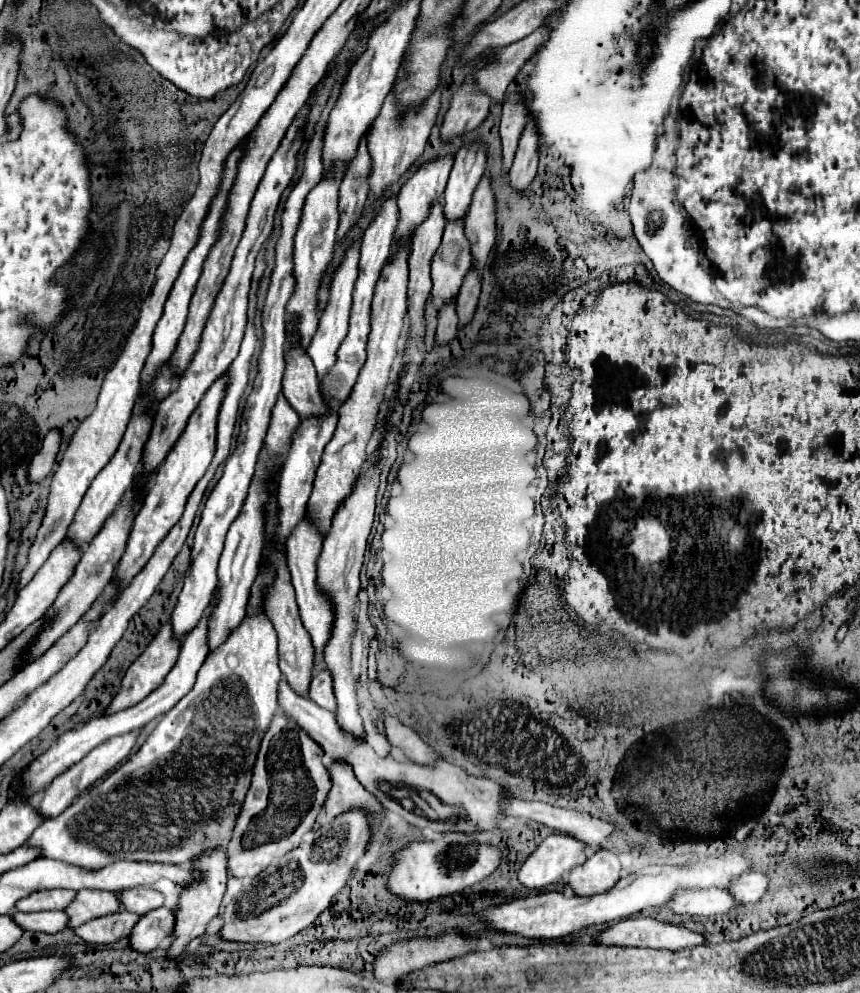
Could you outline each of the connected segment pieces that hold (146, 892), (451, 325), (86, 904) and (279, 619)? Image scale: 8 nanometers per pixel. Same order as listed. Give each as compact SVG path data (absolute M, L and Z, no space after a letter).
M131 888L121 892L121 902L129 912L143 916L149 910L163 906L163 894L153 888Z
M447 304L447 306L443 306L443 310L439 312L439 326L437 326L435 342L437 342L439 346L449 346L455 336L457 336L455 304Z
M79 890L75 902L67 906L67 914L71 918L71 926L81 926L89 920L109 916L119 912L121 902L113 892L99 892L99 890Z
M283 554L273 556L273 562L277 566L277 584L279 586L271 586L271 590L267 592L269 602L265 602L265 614L267 618L273 622L277 636L279 636L279 668L283 672L283 676L287 678L289 686L303 698L309 698L309 684L311 684L311 676L313 676L313 662L315 662L315 648L311 642L311 636L307 634L307 630L303 630L303 624L299 622L299 608L295 602L295 590L291 586L291 576L285 564Z

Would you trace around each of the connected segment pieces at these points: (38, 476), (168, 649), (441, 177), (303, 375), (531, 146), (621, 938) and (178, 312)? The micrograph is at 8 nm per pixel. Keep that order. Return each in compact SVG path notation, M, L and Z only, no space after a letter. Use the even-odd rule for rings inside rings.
M53 428L53 430L45 436L41 450L35 454L35 458L33 458L31 464L29 464L29 480L31 480L31 482L43 480L43 478L55 468L61 440L63 440L63 436L61 436L61 430L59 430L59 428Z
M165 624L165 626L161 626L161 630L159 630L157 636L153 638L153 642L145 648L145 652L143 652L143 654L141 654L141 656L139 656L139 658L137 658L137 660L127 668L127 672L125 672L125 676L123 676L123 680L121 680L121 688L119 688L119 692L115 694L115 698L111 700L111 704L109 704L105 710L99 710L99 712L91 714L89 718L77 722L77 724L73 726L73 730L83 728L87 722L91 722L91 720L95 720L95 718L111 716L111 714L117 714L117 712L121 712L121 710L127 710L127 708L139 704L139 702L141 702L143 698L147 698L147 696L149 696L157 686L163 684L165 676L167 676L169 670L175 666L177 656L179 656L179 642L173 638L171 626Z
M451 156L435 160L435 162L427 162L401 188L401 192L397 196L399 222L397 222L395 232L393 232L393 244L391 244L391 256L389 258L395 258L395 254L401 250L401 246L413 238L415 230L419 228L419 224L423 224L425 218L431 214L431 204L441 198L441 194L445 190L445 184L447 184L447 178L449 178L449 172L451 172L451 166L453 166L453 158Z
M287 346L285 362L283 394L295 412L303 418L327 414L327 402L319 392L319 378L311 358L299 346Z
M529 122L521 134L515 162L509 172L509 184L517 192L529 188L529 184L537 174L537 142L539 142L539 134L535 130L535 124Z
M627 918L605 928L597 938L597 944L615 944L615 946L635 946L635 948L653 948L679 952L685 948L705 944L705 936L683 926L667 924L655 918Z
M239 146L239 150L235 150L235 154L231 154L231 158L227 158L225 178L223 178L223 194L219 194L219 198L215 198L215 202L213 202L213 206L211 206L211 214L209 214L207 220L203 222L203 234L201 234L201 238L199 238L197 246L195 246L195 248L191 250L191 254L187 256L187 262L183 264L181 274L179 274L179 278L175 280L175 284L173 284L173 288L171 288L171 294L169 294L169 298L167 298L167 302L165 302L165 312L163 312L163 316L161 316L157 328L155 328L155 336L153 336L153 350L151 350L149 358L147 358L145 370L143 370L143 374L141 374L141 390L145 390L147 384L153 380L155 370L159 368L159 364L163 364L163 362L167 362L167 360L171 358L171 354L173 354L173 350L175 350L175 346L177 346L179 334L183 332L183 322L185 322L185 318L187 318L187 306L189 306L191 294L193 294L193 290L195 290L195 282L197 282L197 278L199 278L199 274L201 274L203 258L207 258L207 250L211 250L211 242L215 242L215 230L219 230L219 216L223 216L223 210L225 210L225 206L227 206L227 194L229 194L231 182L233 182L233 178L235 178L235 174L237 174L237 162L239 162L241 154L243 154L243 146Z

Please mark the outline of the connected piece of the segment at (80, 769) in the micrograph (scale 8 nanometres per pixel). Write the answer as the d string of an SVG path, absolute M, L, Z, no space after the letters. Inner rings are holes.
M133 730L133 732L129 732L129 734L115 736L115 738L107 740L107 742L103 742L103 744L99 744L99 746L93 748L79 764L67 768L63 774L59 774L59 776L51 782L51 786L47 786L47 790L43 792L43 796L41 796L39 804L37 804L39 812L45 814L45 816L49 816L49 818L55 818L55 814L61 814L77 796L81 796L89 786L93 786L97 780L101 780L107 772L111 772L119 762L123 762L123 760L127 758L127 754L131 752L131 748L133 748L133 744L135 744L137 734L139 734L139 730Z

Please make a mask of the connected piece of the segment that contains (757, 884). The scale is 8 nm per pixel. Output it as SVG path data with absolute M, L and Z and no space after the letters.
M745 872L735 882L731 882L727 892L735 898L735 902L755 904L765 894L765 888L767 888L767 876L757 872Z

